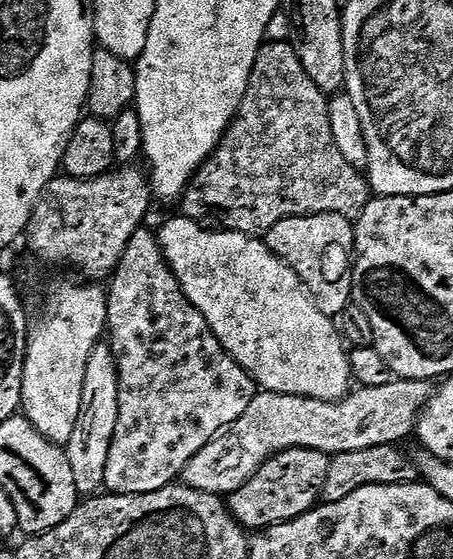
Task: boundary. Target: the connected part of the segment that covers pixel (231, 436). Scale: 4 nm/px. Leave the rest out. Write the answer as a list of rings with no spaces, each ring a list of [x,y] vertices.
[[[396,377],[387,385],[357,387],[334,403],[261,391],[253,398],[251,405],[247,405],[247,413],[243,413],[239,421],[199,449],[191,461],[187,461],[183,472],[184,486],[228,497],[271,456],[292,447],[319,449],[332,457],[339,453],[355,453],[355,449],[375,449],[375,445],[404,444],[404,439],[414,434],[417,417],[434,391],[434,384],[428,379]]]

